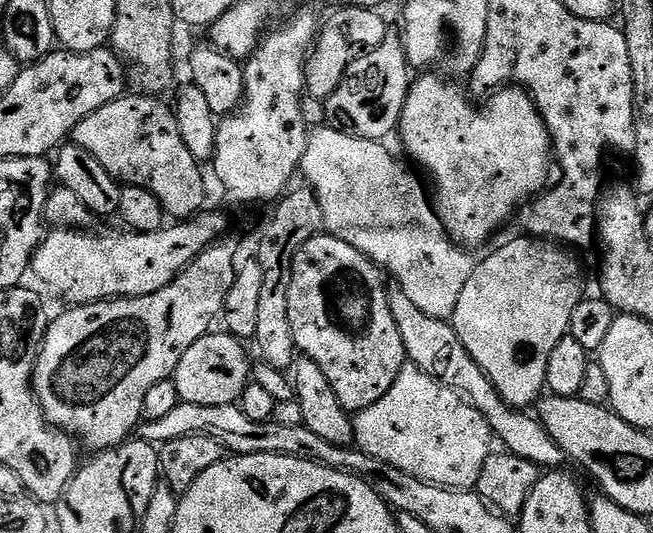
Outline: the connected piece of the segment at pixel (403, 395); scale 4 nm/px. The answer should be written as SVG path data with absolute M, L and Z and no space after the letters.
M411 366L401 370L398 378L394 378L394 386L390 386L374 406L366 406L366 410L355 413L352 429L356 435L355 447L361 452L390 466L398 466L398 470L439 488L475 489L478 474L482 474L486 458L494 451L494 437L486 418L482 418L463 396L450 390L450 386L442 386L442 382L430 378L430 374Z

